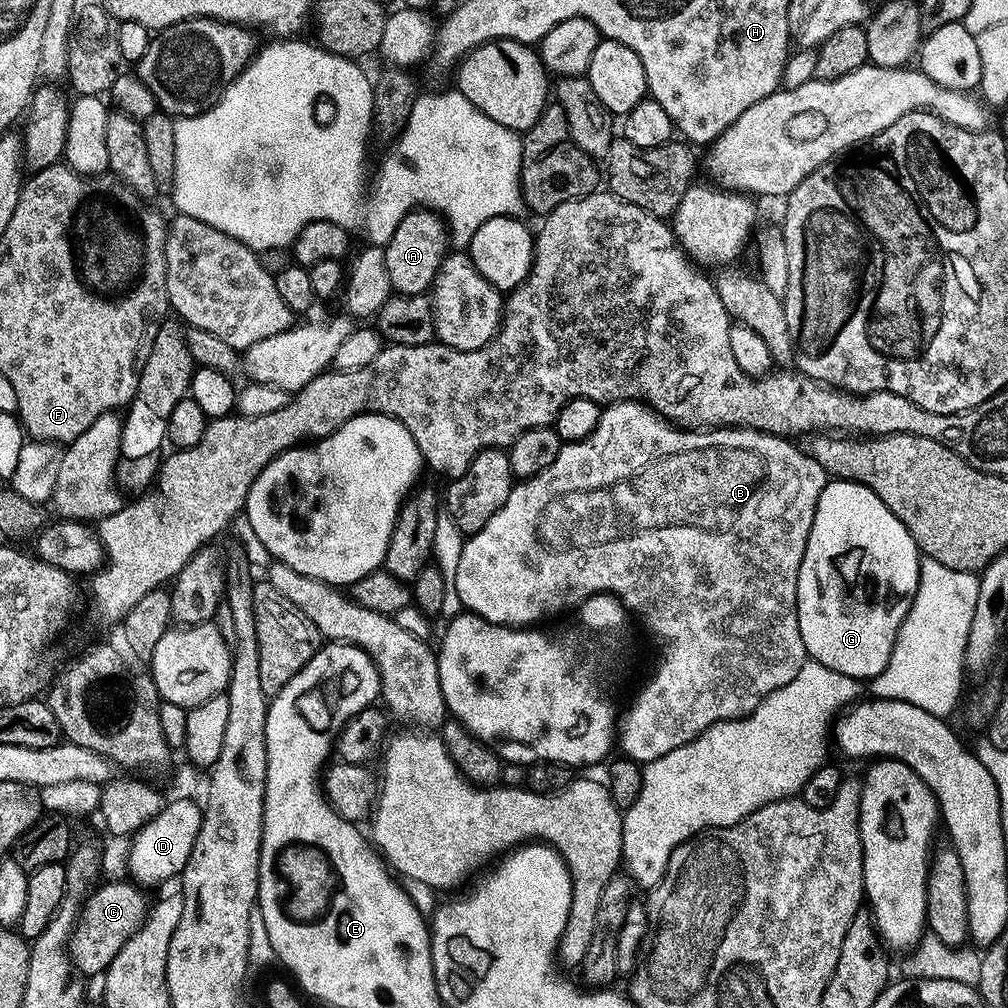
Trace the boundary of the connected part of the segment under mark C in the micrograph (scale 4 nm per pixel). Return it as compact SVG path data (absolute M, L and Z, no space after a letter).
M112 880L102 885L97 892L95 889L85 899L76 921L76 929L68 937L68 956L72 960L72 967L85 977L96 976L99 972L100 975L107 973L118 952L139 930L149 912L150 900L144 897L145 889L124 880Z

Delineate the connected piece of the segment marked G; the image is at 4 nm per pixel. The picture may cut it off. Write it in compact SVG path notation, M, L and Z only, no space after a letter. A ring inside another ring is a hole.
M829 479L818 498L806 554L798 574L796 609L805 653L822 666L830 666L830 670L838 670L838 674L846 674L861 682L882 674L886 662L890 662L898 630L916 593L921 559L922 553L914 538L910 538L906 526L890 514L874 490L849 480Z

